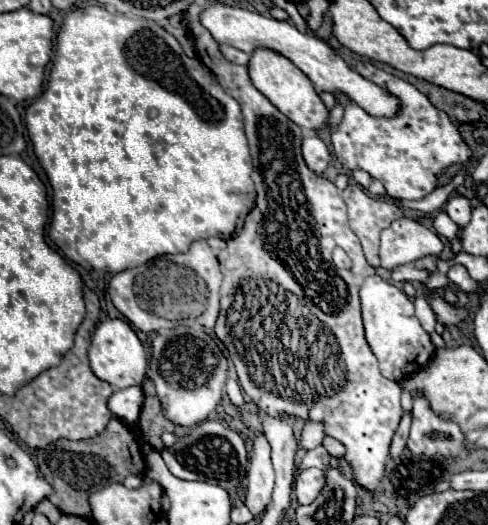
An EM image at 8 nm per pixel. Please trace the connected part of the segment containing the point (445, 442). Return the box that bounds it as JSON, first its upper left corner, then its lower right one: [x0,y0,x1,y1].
[406,396,464,456]

